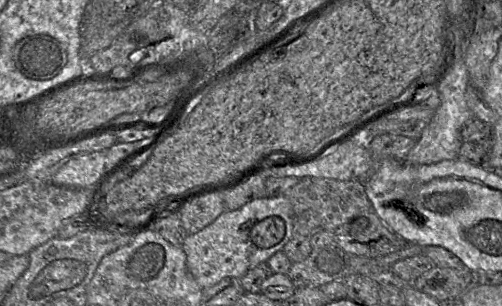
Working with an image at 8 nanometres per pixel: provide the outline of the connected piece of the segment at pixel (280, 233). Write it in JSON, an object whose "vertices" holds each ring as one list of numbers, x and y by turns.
{"vertices":[[286,195,252,200,236,210,224,210,211,224,185,238,186,266,201,289,227,277,241,278,283,249,293,236,293,209]]}

